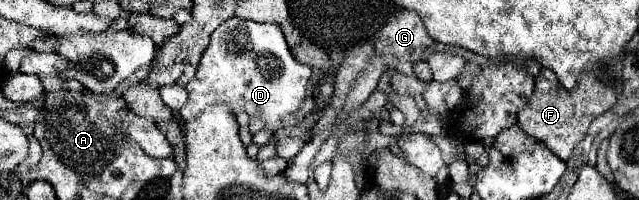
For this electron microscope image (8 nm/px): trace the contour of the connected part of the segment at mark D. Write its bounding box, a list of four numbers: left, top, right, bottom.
[181,18,311,130]

